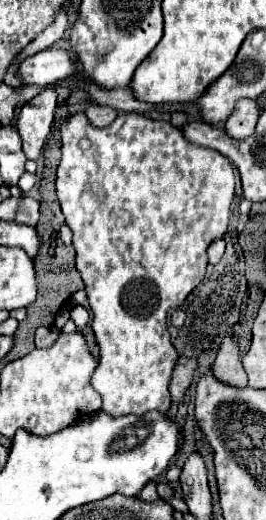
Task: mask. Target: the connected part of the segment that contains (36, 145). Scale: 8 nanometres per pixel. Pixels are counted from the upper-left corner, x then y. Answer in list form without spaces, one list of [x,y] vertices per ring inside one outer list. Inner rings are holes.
[[[45,87],[37,97],[21,107],[21,113],[17,117],[17,131],[21,135],[27,159],[37,161],[41,157],[41,149],[51,133],[51,125],[55,119],[55,105],[55,87]]]

